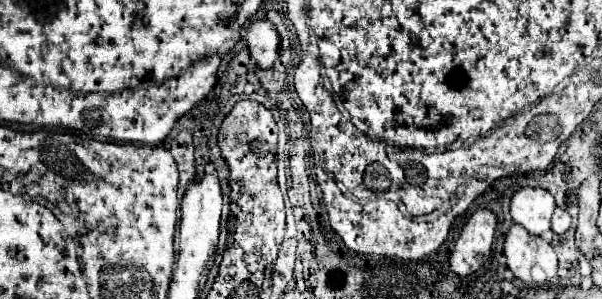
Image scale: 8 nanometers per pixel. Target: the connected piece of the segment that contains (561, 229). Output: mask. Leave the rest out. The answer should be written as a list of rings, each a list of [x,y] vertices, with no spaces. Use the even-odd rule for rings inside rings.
[[[555,207],[555,213],[551,217],[551,229],[553,233],[565,233],[571,227],[571,217],[561,207]]]

